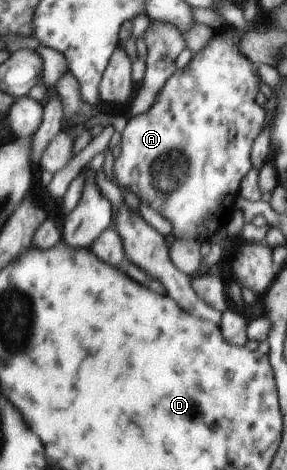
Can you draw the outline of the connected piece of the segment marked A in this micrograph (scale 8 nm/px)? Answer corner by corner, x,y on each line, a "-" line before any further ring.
231,24
224,25
221,29
211,28
211,30
214,30
216,33
207,42
205,48
197,53
193,53
192,58
184,68
180,68
180,70
176,69
163,82
160,90
155,94
152,106
149,106
143,113
128,116
126,126
123,127
123,131
121,132
120,154
118,154
118,158
113,162
112,167
114,178
120,186
127,188
138,199
141,198
154,209
154,212
158,212
160,216
170,221
172,225
171,235
175,239
199,238
203,241
208,240
210,234
214,234
214,232
218,232
220,228
226,226
226,222
228,222
228,218
230,218
230,214
234,210
234,196
238,192
238,184
240,184
242,177
250,168
250,146
252,146
252,142
254,142
254,138
260,132
262,122
264,122
264,110
260,108
255,99
256,92
258,92
257,68
254,68
252,61
249,61
248,57
240,52
238,30

